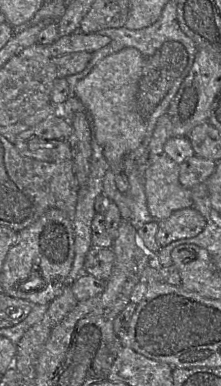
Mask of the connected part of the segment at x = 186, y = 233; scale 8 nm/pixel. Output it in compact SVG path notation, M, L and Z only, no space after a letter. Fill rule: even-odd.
M192 208L180 209L157 221L156 242L164 247L173 241L198 235L205 227L204 217Z

